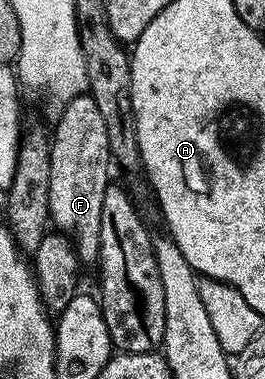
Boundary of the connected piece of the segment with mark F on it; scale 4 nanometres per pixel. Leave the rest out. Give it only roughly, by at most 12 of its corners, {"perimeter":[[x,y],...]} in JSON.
{"perimeter":[[83,93],[51,130],[50,223],[102,257],[107,123]]}

